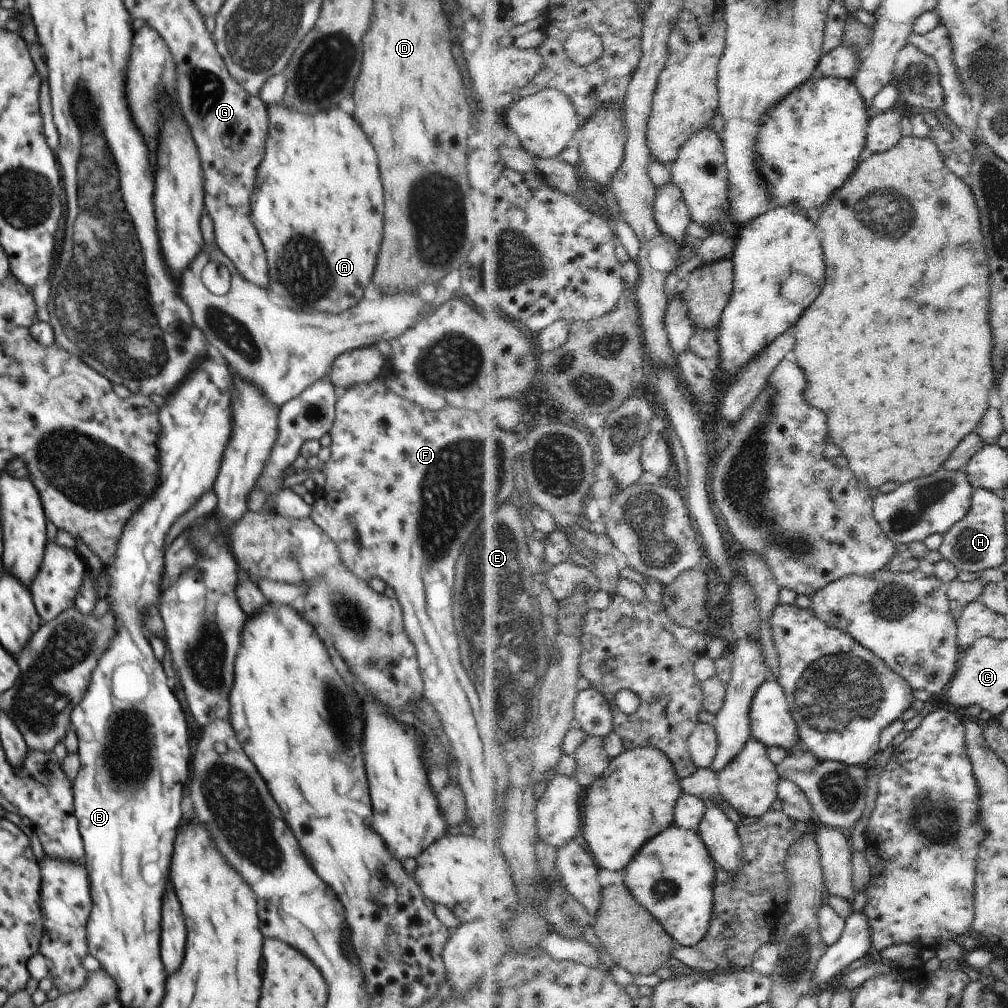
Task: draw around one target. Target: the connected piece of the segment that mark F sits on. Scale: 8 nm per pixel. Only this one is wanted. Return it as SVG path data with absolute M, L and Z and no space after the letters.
M376 380L371 383L362 383L352 385L349 389L339 392L335 404L336 418L329 432L331 436L331 455L324 463L323 473L326 474L326 484L324 484L324 496L316 499L312 505L310 518L336 543L339 548L344 566L352 571L360 580L370 581L371 578L380 578L392 590L394 590L396 599L401 604L403 612L403 625L408 633L409 639L413 642L417 650L417 659L419 662L421 677L423 680L423 694L426 700L432 703L432 706L441 716L441 724L447 738L454 746L456 756L468 756L470 760L482 760L480 754L474 754L478 750L470 748L488 748L488 736L482 736L476 726L476 714L480 710L478 704L479 694L472 677L464 668L461 652L459 650L459 638L455 627L455 618L453 615L454 587L455 587L455 566L458 557L461 555L464 544L472 536L478 522L487 519L488 515L496 515L498 511L511 499L521 497L522 487L522 468L520 465L520 455L524 446L517 430L509 431L500 426L483 424L476 411L470 409L460 409L459 407L446 407L437 411L431 411L420 405L401 397L393 390L390 390L385 384L378 383Z

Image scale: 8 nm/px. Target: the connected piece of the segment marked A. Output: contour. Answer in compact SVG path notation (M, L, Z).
M284 104L280 105L272 105L268 108L269 131L264 158L257 168L256 190L252 191L252 196L250 197L250 216L265 248L269 268L269 286L267 290L272 290L278 296L282 296L288 307L295 311L318 311L337 315L352 308L352 306L355 307L357 305L356 302L359 303L364 297L369 295L370 290L366 286L370 286L370 289L372 287L370 282L372 282L376 256L378 256L378 250L380 250L380 244L382 244L382 232L384 232L384 192L382 192L376 152L374 152L372 144L366 140L366 136L360 130L360 126L352 120L352 116L348 116L340 108L332 108L332 110L327 110L323 113L307 115L300 112L292 112Z

